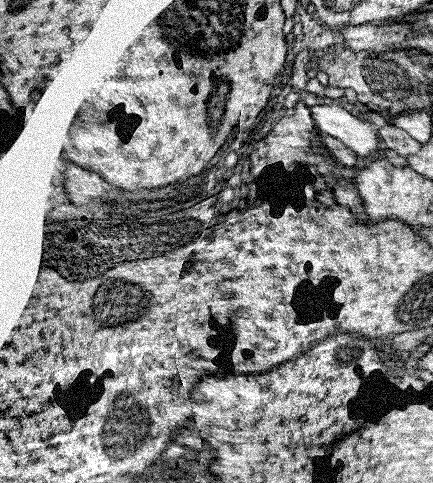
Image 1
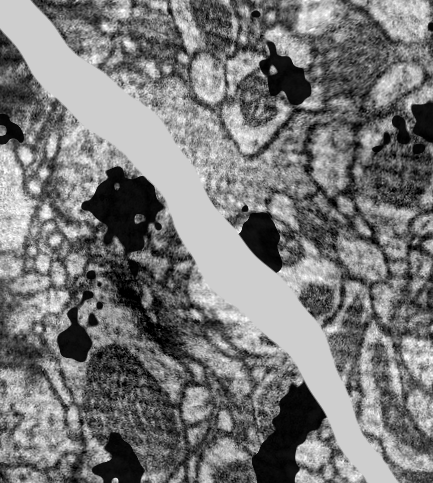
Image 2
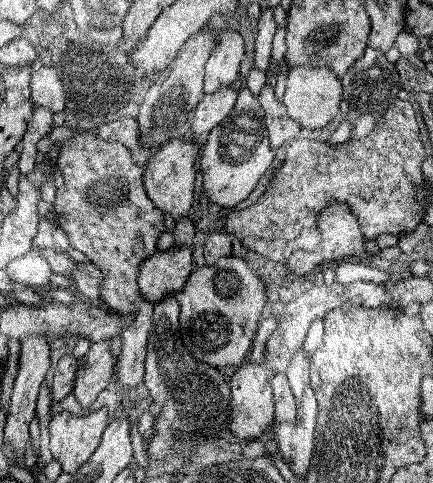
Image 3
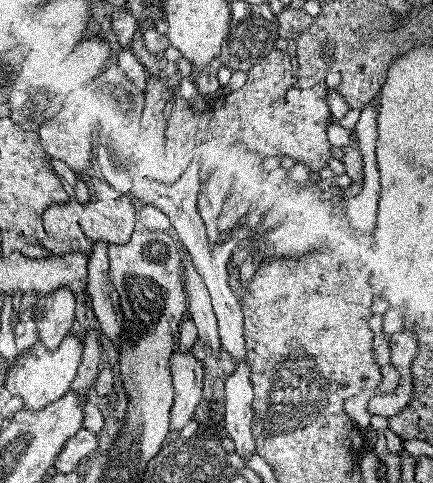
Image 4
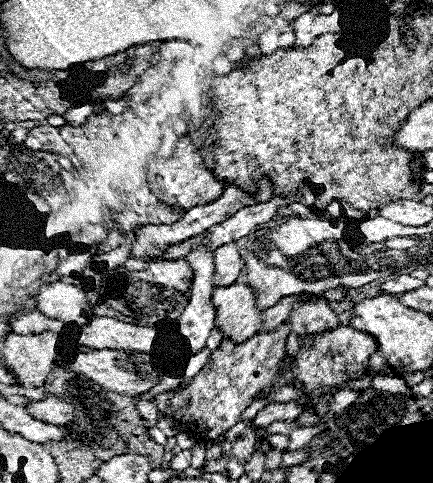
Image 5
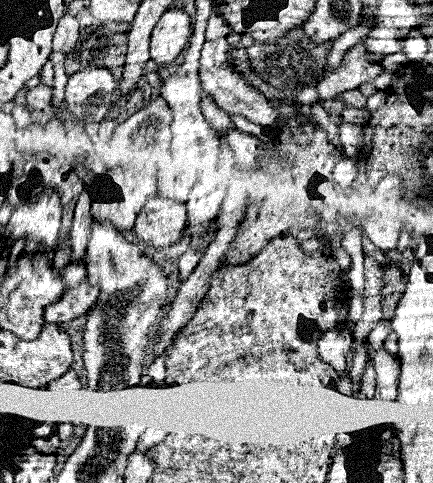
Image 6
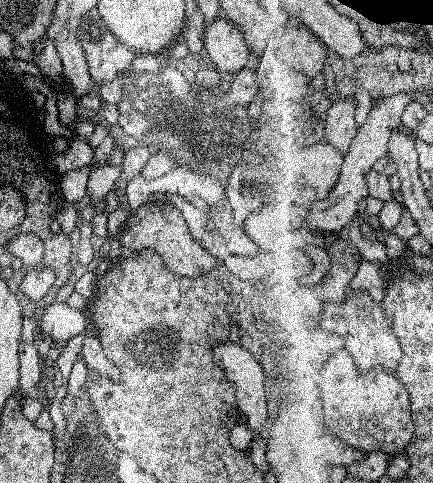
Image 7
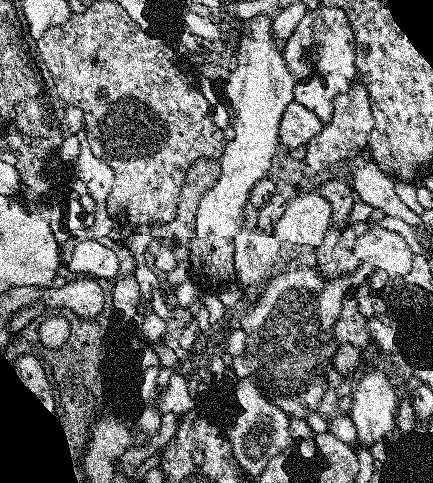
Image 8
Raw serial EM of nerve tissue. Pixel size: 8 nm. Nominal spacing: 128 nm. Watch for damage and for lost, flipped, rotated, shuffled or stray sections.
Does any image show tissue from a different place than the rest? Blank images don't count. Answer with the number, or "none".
1

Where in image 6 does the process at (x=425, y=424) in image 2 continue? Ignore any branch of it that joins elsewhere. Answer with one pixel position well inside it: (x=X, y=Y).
(x=24, y=364)

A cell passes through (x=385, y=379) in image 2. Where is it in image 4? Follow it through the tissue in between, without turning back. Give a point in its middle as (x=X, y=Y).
(x=25, y=450)

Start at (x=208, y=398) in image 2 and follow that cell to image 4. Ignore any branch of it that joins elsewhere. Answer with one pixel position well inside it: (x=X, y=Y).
(x=202, y=312)

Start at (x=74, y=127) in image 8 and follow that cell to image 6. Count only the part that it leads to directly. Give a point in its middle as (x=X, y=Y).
(x=330, y=348)

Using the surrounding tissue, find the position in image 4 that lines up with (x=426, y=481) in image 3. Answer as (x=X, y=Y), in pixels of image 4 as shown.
(x=394, y=395)

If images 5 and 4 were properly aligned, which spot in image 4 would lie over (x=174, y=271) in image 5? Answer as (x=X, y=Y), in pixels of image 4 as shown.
(x=174, y=176)

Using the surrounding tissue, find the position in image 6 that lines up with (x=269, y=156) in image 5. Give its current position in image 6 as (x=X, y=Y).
(x=251, y=296)

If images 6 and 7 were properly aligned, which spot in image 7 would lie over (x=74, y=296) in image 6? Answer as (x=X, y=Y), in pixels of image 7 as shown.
(x=319, y=338)

